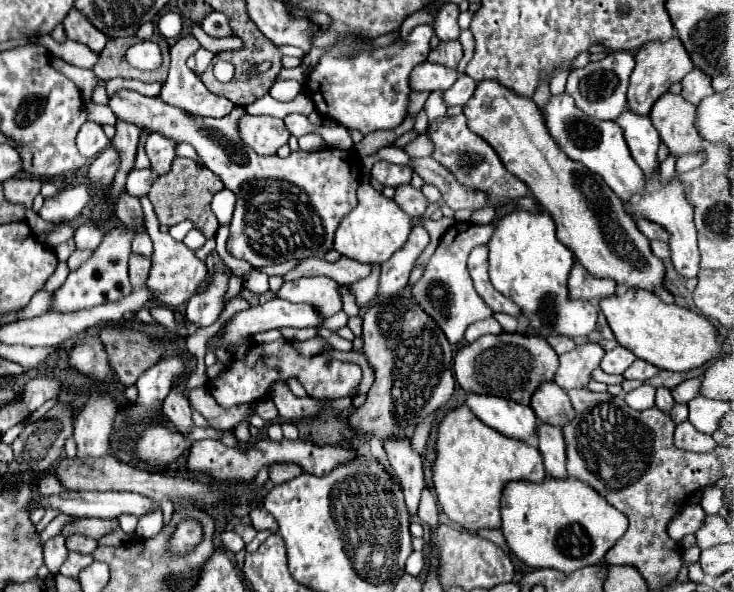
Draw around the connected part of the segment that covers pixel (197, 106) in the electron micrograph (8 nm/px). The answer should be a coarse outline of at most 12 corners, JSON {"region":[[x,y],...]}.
{"region":[[194,36],[172,48],[162,102],[190,116],[224,118],[234,104],[208,92],[186,66],[200,48]]}

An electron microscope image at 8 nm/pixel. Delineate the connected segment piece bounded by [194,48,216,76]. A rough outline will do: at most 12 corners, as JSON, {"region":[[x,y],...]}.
{"region":[[205,48],[194,54],[196,74],[208,68],[208,64],[216,58],[216,54]]}

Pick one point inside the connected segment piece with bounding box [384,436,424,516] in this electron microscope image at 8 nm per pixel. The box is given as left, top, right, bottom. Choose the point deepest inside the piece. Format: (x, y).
(407, 464)

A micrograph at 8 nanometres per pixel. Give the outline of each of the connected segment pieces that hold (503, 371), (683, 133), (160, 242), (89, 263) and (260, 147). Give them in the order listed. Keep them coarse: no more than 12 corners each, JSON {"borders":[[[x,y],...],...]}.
{"borders":[[[488,334],[454,356],[472,394],[530,404],[558,356],[540,336]],[[666,92],[650,110],[654,128],[676,156],[704,144],[696,106]],[[148,198],[154,242],[144,288],[152,302],[178,308],[208,280],[206,264],[184,242],[158,230]],[[108,230],[56,290],[52,310],[72,312],[132,292],[136,230]],[[274,116],[238,120],[238,134],[258,154],[276,154],[290,138]]]}

